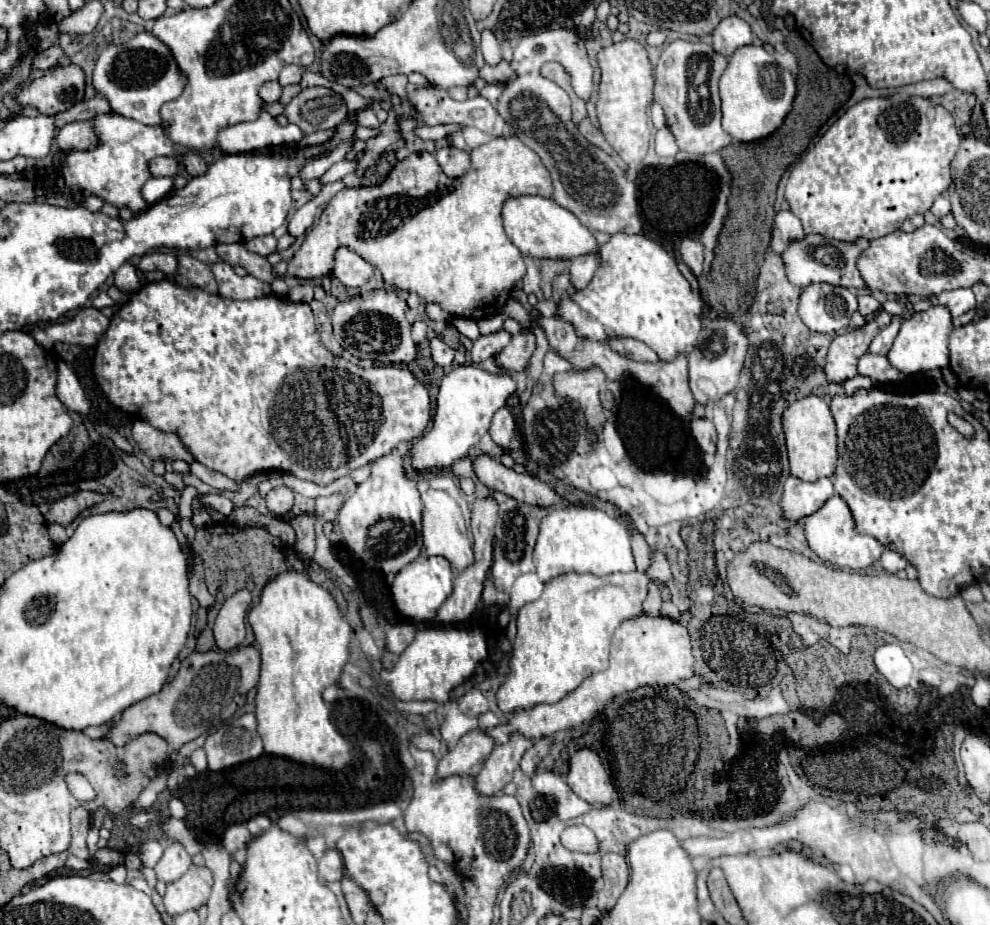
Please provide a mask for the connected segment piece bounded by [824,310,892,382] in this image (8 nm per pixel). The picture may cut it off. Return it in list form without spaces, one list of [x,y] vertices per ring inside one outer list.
[[[880,310],[872,320],[868,320],[862,328],[854,328],[846,334],[840,334],[832,340],[828,358],[826,358],[826,376],[832,382],[844,382],[844,378],[856,376],[856,366],[862,354],[868,352],[874,336],[888,326],[892,314]]]

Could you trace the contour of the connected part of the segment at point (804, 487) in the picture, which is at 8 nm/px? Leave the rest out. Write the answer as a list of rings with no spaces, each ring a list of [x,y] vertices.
[[[790,476],[784,482],[784,494],[782,494],[784,514],[790,520],[800,520],[802,516],[816,512],[832,494],[834,486],[832,478],[828,476],[816,482],[806,482],[796,476]]]

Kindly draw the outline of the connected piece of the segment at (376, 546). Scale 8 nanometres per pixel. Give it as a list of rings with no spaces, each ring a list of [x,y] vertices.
[[[398,450],[372,462],[368,480],[358,484],[356,492],[344,502],[338,522],[350,550],[370,568],[396,574],[422,554],[422,498],[418,478],[404,468],[404,456]]]

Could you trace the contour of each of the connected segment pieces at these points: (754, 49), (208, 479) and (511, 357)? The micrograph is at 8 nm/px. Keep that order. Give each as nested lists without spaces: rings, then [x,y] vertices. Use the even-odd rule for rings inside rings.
[[[742,46],[728,60],[728,66],[720,78],[722,98],[722,126],[724,130],[740,140],[752,142],[772,134],[792,108],[796,94],[796,82],[788,70],[784,70],[774,56],[762,46]]]
[[[192,462],[190,464],[190,472],[194,476],[198,476],[202,482],[210,484],[212,488],[216,488],[216,490],[232,490],[232,492],[238,492],[240,490],[240,484],[236,484],[234,480],[230,480],[228,476],[218,474],[218,472],[214,472],[214,470],[198,464],[198,462]]]
[[[530,330],[514,334],[510,344],[496,356],[496,364],[506,368],[506,370],[524,370],[528,366],[530,356],[534,354],[536,342],[534,342],[534,334]]]

